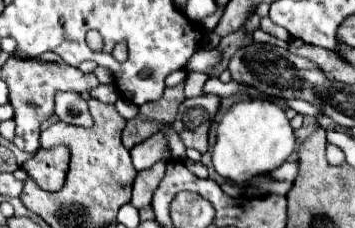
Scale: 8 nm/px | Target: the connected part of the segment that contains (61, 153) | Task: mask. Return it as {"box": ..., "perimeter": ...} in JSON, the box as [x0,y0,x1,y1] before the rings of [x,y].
{"box":[23,147,69,191],"perimeter":[[[39,147],[37,153],[23,163],[23,169],[29,173],[31,179],[39,183],[39,187],[47,191],[57,191],[65,183],[67,165],[69,165],[67,147],[55,149]]]}

